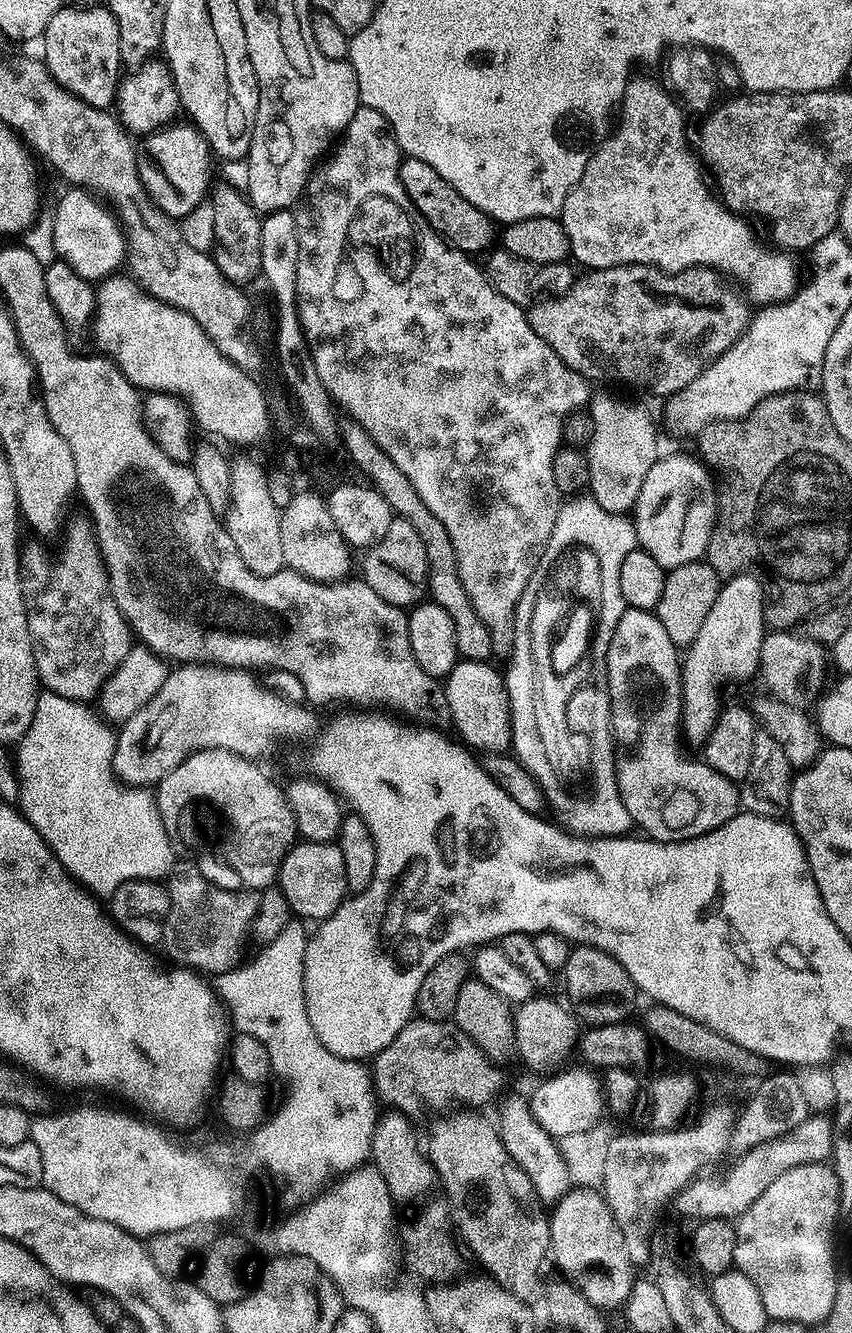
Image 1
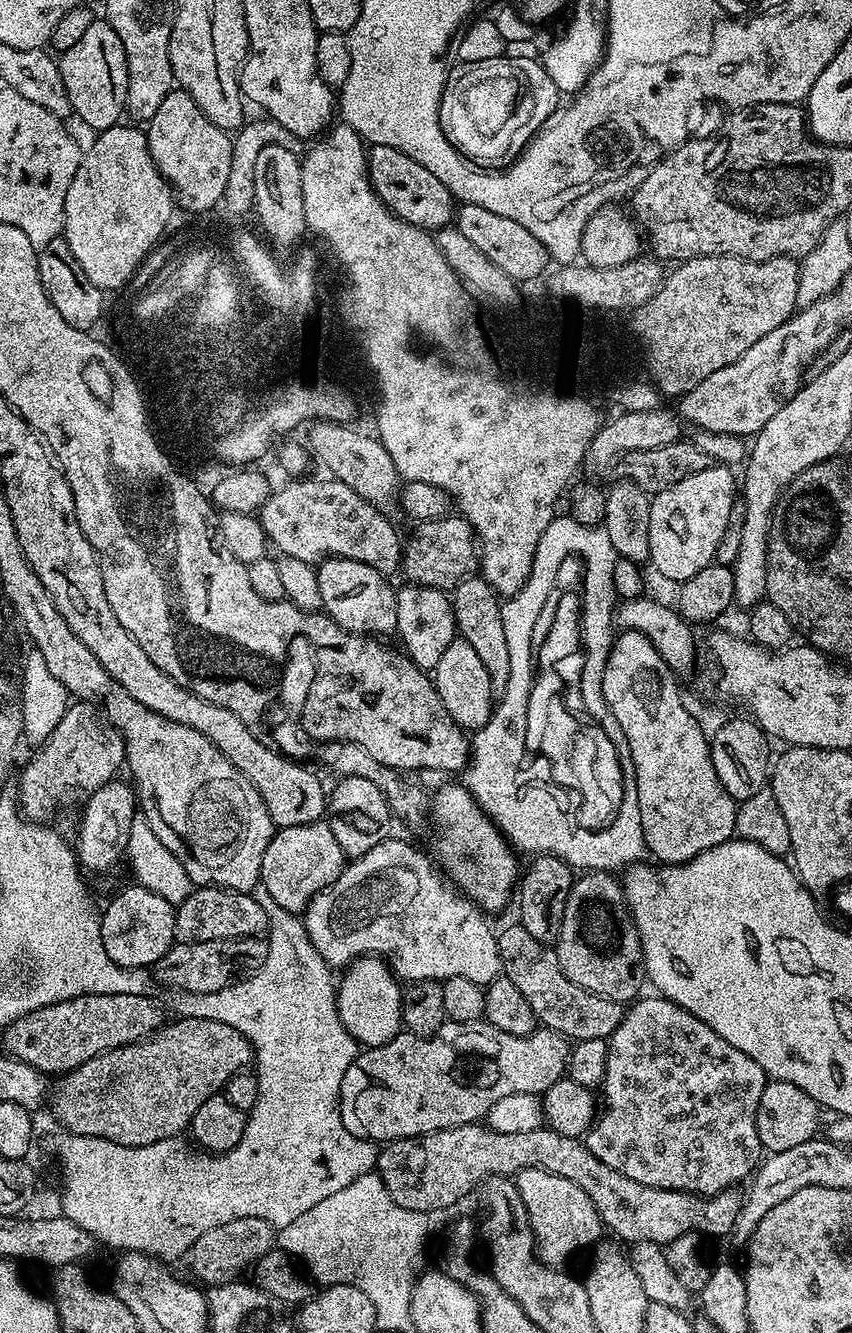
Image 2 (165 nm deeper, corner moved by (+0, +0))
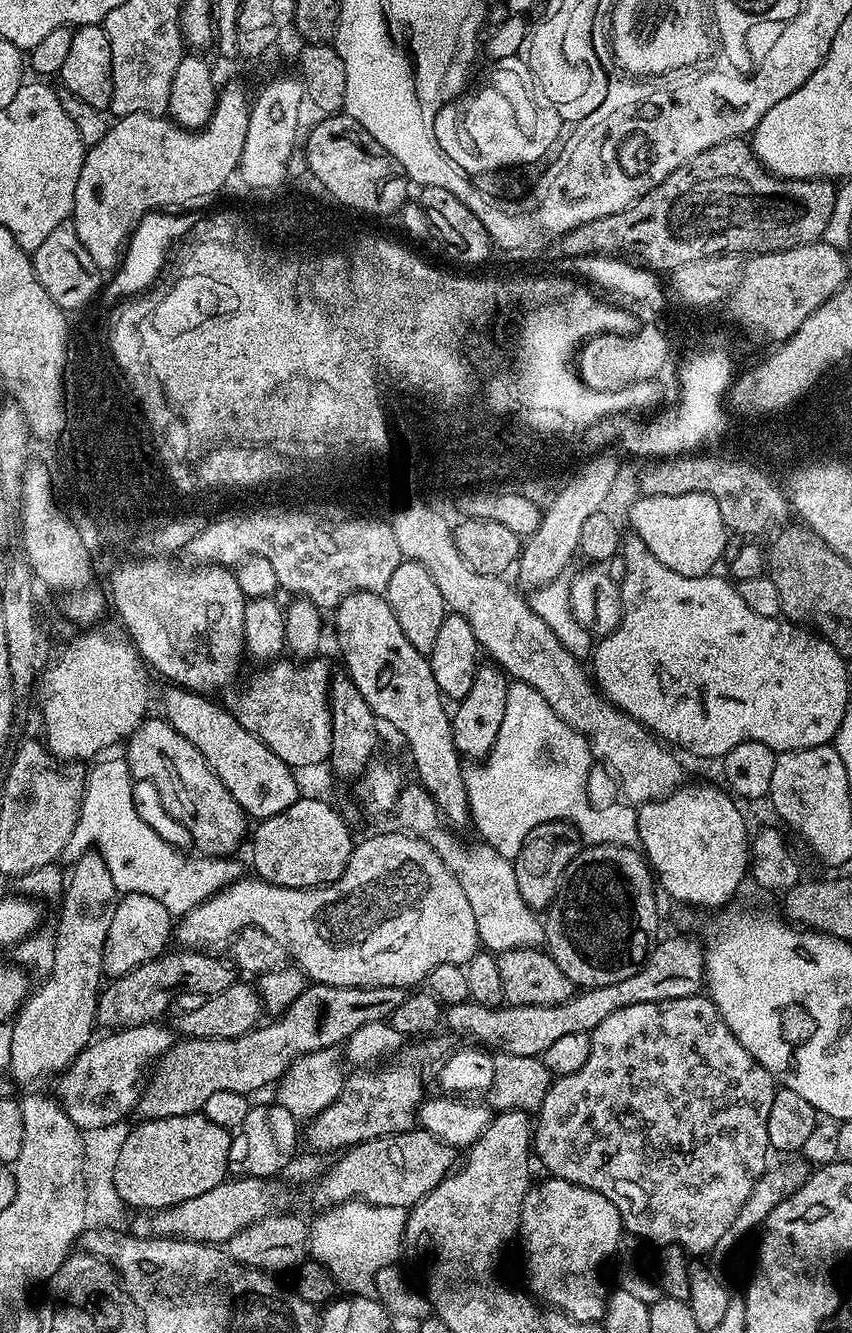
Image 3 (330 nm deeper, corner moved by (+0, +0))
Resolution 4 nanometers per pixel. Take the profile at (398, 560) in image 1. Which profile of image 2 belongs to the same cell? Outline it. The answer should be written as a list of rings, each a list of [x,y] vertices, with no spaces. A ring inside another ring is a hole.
[[[445,514],[439,519],[417,523],[415,527],[416,533],[409,540],[407,537],[402,548],[402,573],[408,584],[451,590],[464,577],[477,571],[480,562],[478,541],[463,516]]]

